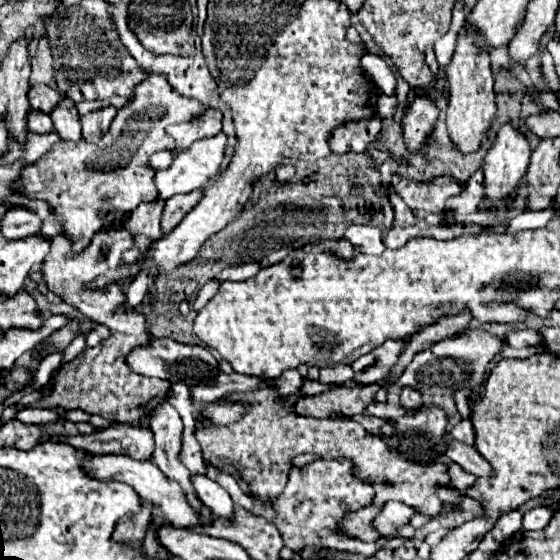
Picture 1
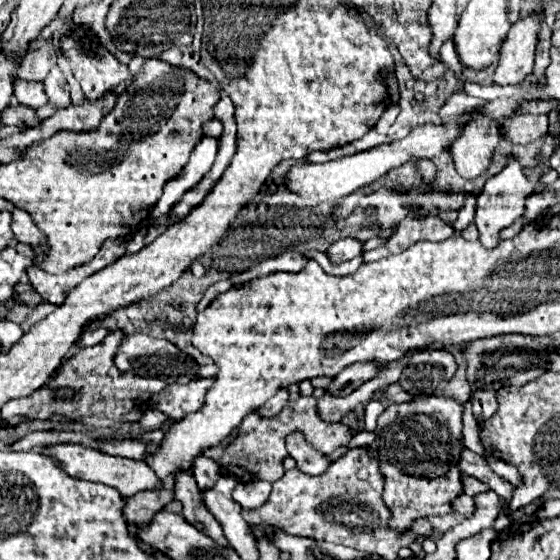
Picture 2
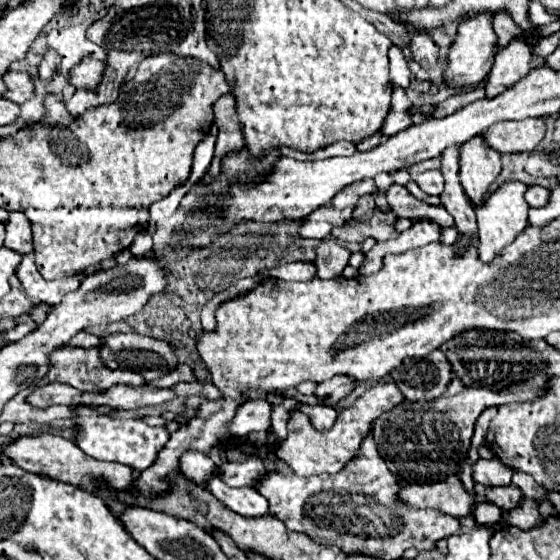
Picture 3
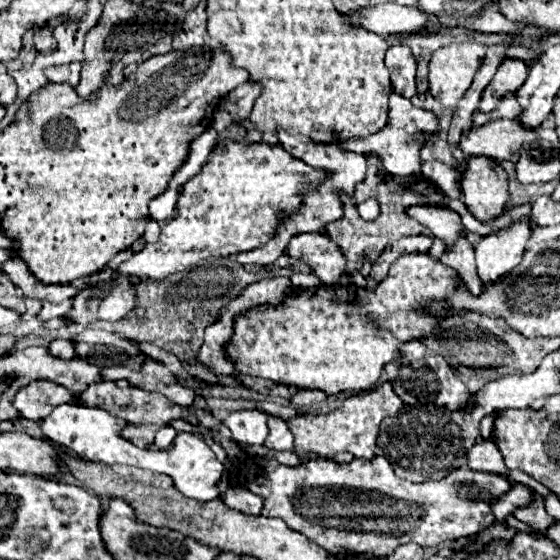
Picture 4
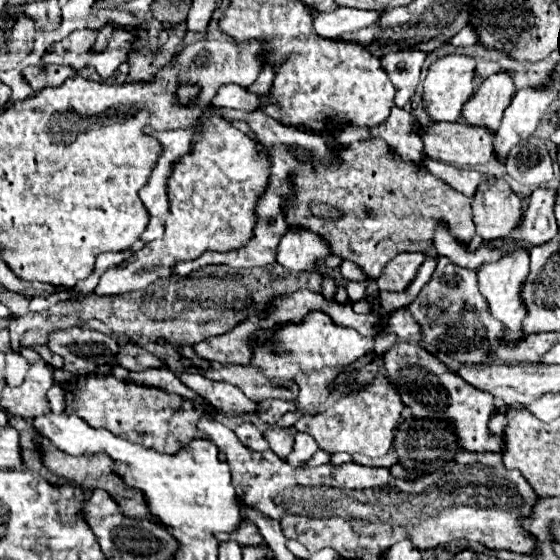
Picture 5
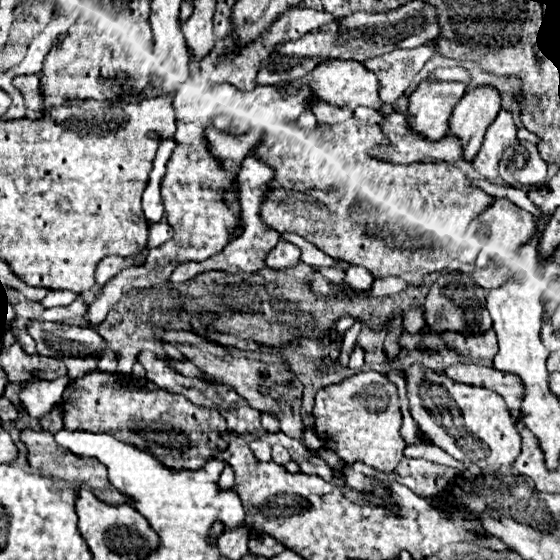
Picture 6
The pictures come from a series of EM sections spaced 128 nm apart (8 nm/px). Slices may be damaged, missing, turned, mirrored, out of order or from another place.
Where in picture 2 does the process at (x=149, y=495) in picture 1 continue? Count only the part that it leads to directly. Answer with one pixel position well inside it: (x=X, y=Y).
(x=91, y=465)

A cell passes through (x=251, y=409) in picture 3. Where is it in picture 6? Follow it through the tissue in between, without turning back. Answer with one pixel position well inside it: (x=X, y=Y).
(x=263, y=452)

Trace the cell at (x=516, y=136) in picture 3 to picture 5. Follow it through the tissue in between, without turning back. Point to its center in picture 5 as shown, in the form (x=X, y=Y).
(x=454, y=143)

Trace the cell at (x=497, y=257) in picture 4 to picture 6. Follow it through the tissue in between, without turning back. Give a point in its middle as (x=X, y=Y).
(x=515, y=307)

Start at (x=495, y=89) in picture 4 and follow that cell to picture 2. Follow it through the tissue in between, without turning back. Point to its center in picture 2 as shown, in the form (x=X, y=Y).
(x=517, y=62)

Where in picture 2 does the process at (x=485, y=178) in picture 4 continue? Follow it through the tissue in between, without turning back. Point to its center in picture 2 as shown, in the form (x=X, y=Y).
(x=478, y=137)

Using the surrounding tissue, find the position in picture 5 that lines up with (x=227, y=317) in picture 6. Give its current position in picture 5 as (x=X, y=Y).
(x=221, y=313)

